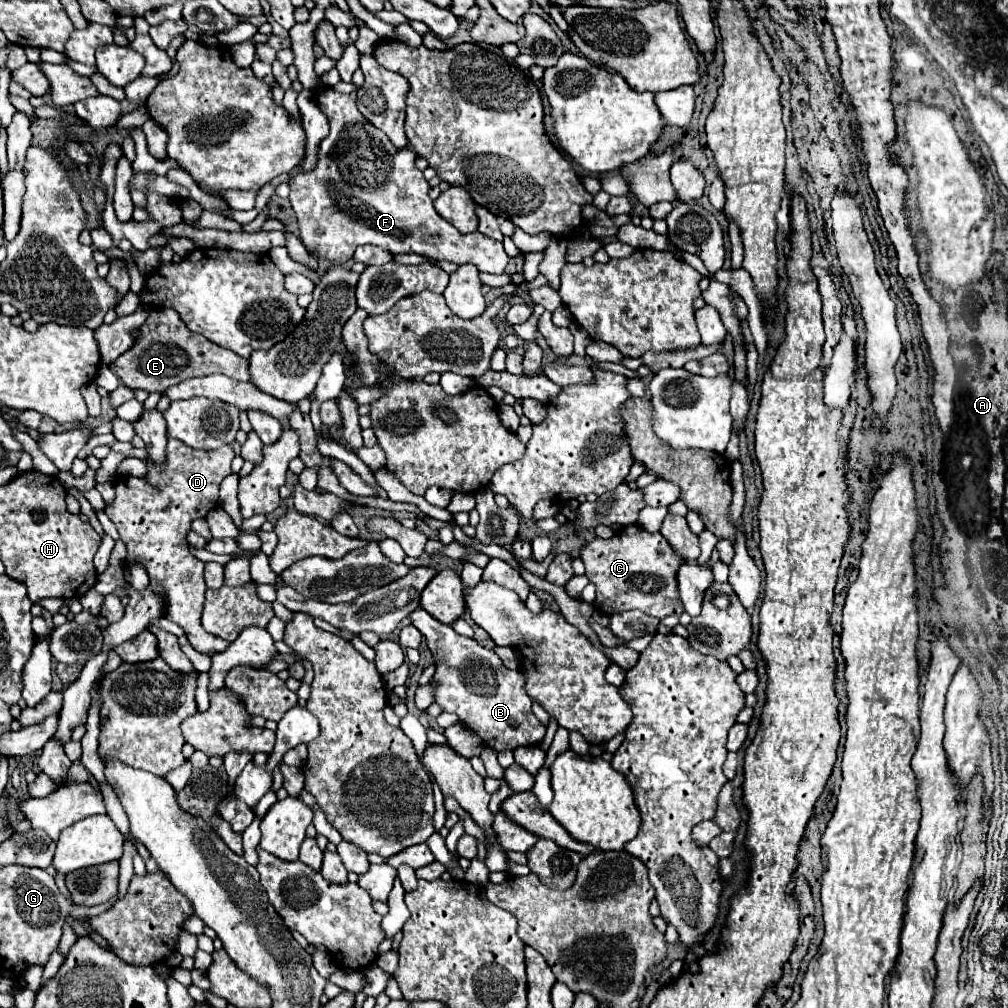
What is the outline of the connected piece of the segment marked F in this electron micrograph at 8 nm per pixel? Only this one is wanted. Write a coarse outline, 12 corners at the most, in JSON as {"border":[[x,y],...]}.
{"border":[[315,91],[329,117],[317,165],[291,177],[307,251],[357,245],[503,273],[501,241],[433,209],[415,153],[355,95]]}

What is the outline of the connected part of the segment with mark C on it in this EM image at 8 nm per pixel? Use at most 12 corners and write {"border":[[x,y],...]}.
{"border":[[639,525],[581,549],[605,615],[681,615],[683,559]]}

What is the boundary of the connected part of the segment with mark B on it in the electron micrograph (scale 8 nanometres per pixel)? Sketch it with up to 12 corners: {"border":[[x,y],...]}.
{"border":[[409,617],[433,651],[433,697],[495,751],[541,745],[521,671]]}

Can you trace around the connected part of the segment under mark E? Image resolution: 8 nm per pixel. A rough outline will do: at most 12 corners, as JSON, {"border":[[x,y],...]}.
{"border":[[153,309],[115,361],[123,385],[249,381],[249,361]]}

